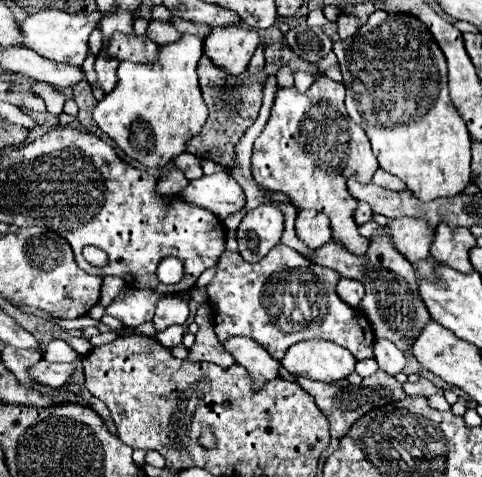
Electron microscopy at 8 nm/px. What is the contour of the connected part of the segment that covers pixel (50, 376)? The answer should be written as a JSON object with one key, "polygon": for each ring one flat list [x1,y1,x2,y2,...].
{"polygon":[[39,360,33,366,33,380,41,380,41,384,49,384,53,388,65,386,67,380,73,376,73,364,51,364,47,360]]}

